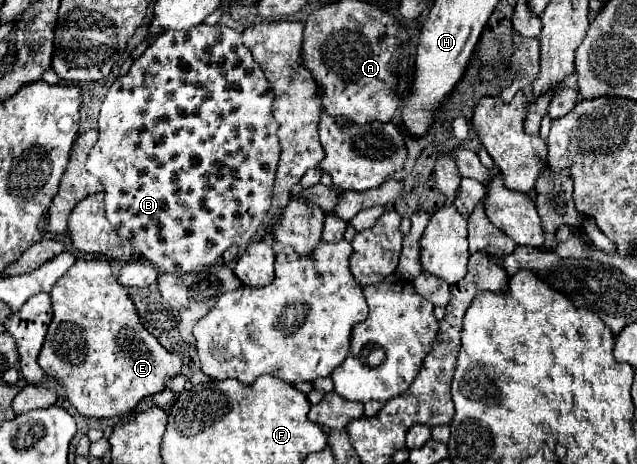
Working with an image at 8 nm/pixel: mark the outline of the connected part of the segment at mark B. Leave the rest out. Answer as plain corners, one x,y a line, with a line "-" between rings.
202,24
202,26
196,26
194,30
186,30
186,32
160,34
144,50
144,54
138,60
134,60
128,74
116,78
116,82
110,86
108,96
102,102
100,116
98,116
98,134
100,136
86,160
86,170
90,174
94,174
104,186
104,210
106,210
106,218
114,226
114,230
122,238
130,240
142,258
146,258
158,270
170,272
174,276
182,276
182,274
200,270
204,266
210,266
232,244
238,244
238,246
250,244
252,238
264,226
264,218
266,218
266,212
268,212
270,200
272,200
274,174
276,174
276,166
280,160
280,144
278,144
278,136
276,136
278,122
270,114
272,102
274,102
274,94
272,94
270,82
266,82
258,62
254,62
250,50
242,44
242,38
238,32
234,32
226,26

